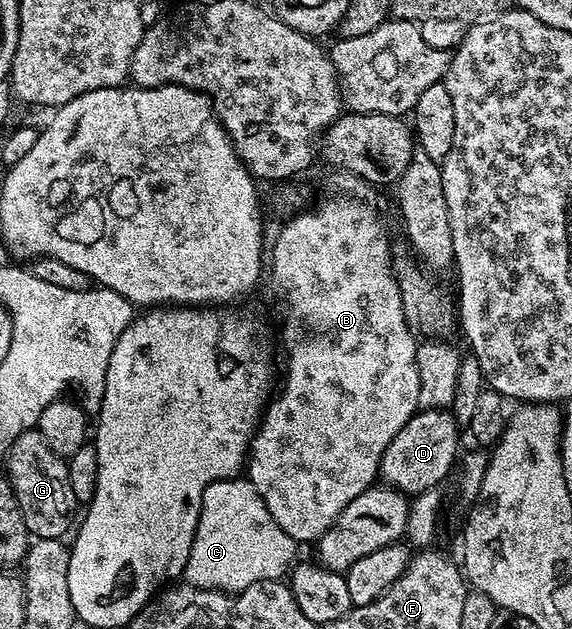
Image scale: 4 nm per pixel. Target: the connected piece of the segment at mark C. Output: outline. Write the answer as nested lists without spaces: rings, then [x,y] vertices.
[[[247,478],[216,480],[210,486],[206,486],[202,494],[202,510],[194,542],[190,546],[190,558],[184,567],[183,579],[196,588],[210,588],[229,594],[246,590],[263,580],[283,581],[297,559],[296,548],[297,541],[292,540],[290,534],[286,534],[286,530],[278,526],[278,522],[274,522],[266,502],[258,494],[251,480]]]

